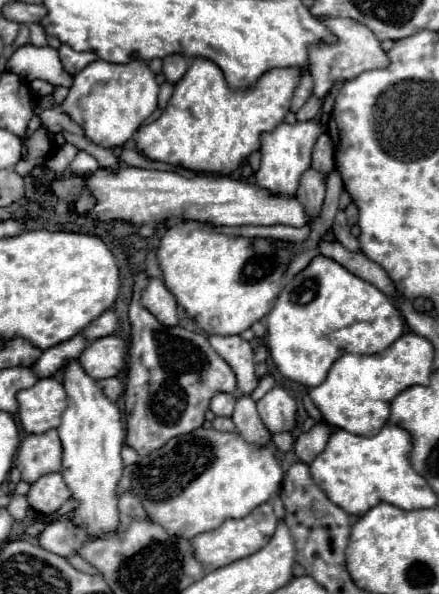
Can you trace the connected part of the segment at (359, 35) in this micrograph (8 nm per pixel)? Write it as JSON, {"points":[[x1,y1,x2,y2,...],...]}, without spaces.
{"points":[[323,19,323,25,337,37,337,43,313,43,309,45,309,67,311,67,311,75,315,81,313,93,317,97,325,97,327,91,331,89,335,79,355,79,359,73,369,71,369,69,381,69,387,67,389,59,387,53,379,47,377,37,361,23,353,21,353,19]]}

